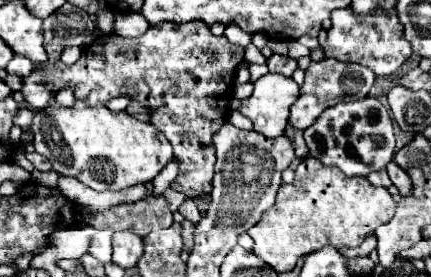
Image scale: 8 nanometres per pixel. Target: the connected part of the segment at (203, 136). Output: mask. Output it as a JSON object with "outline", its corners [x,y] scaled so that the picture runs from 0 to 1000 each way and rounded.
{"outline":[[[464,72],[441,87],[367,87],[343,101],[343,116],[325,137],[283,137],[269,123],[237,123],[227,130],[204,173],[195,173],[190,202],[176,231],[153,238],[144,217],[130,231],[102,224],[93,245],[79,245],[79,260],[60,282],[51,282],[51,347],[70,375],[70,390],[97,390],[111,375],[125,332],[135,332],[144,310],[172,310],[176,354],[200,361],[204,375],[246,375],[251,361],[297,339],[311,361],[329,368],[353,397],[348,444],[357,448],[404,527],[404,563],[418,578],[418,621],[413,643],[399,657],[399,679],[408,693],[422,693],[441,715],[487,693],[492,686],[492,635],[497,635],[497,585],[501,585],[501,542],[492,520],[497,477],[524,440],[529,419],[529,361],[534,347],[520,347],[538,318],[548,238],[566,217],[566,173],[552,173],[529,152],[529,137],[497,130],[478,87],[464,87]]]}

